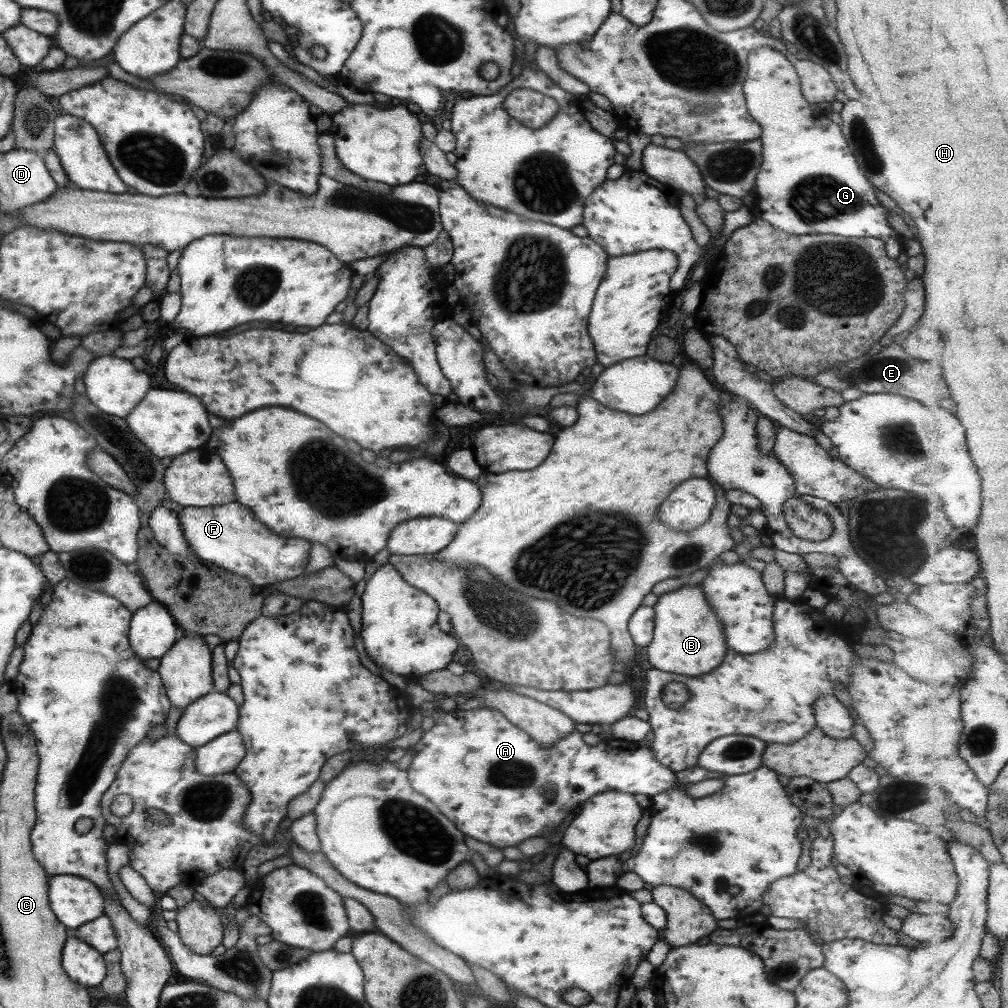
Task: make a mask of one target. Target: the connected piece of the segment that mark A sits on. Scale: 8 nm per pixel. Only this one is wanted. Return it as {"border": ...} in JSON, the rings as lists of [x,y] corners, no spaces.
{"border":[[[484,707],[474,708],[472,710],[457,709],[436,720],[436,724],[430,729],[430,732],[426,732],[422,736],[422,740],[418,740],[418,744],[411,746],[413,750],[412,763],[407,770],[408,778],[412,788],[420,794],[424,794],[428,800],[432,800],[440,812],[444,816],[448,816],[454,826],[464,832],[466,836],[474,838],[480,842],[491,844],[496,848],[504,849],[507,846],[518,846],[522,841],[534,837],[541,837],[546,833],[552,833],[556,830],[556,827],[560,827],[564,820],[572,814],[575,808],[582,807],[582,804],[586,803],[589,799],[596,796],[596,794],[602,794],[609,790],[618,790],[626,794],[646,794],[652,798],[655,794],[660,794],[669,788],[678,788],[684,793],[689,794],[690,799],[699,800],[700,798],[708,797],[708,794],[714,794],[718,790],[724,788],[724,782],[722,780],[708,779],[696,784],[688,784],[687,786],[680,785],[677,782],[676,773],[670,770],[667,766],[664,766],[655,756],[653,750],[649,746],[641,747],[637,743],[628,742],[627,740],[616,740],[614,738],[604,738],[598,744],[590,746],[586,744],[583,739],[583,734],[580,731],[574,729],[571,733],[554,743],[551,747],[545,749],[540,743],[537,743],[529,734],[526,734],[521,728],[514,726],[501,712],[494,709],[488,709]]]}

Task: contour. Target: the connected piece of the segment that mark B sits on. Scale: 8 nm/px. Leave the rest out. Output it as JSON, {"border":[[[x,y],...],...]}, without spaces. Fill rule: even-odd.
{"border":[[[683,584],[681,587],[658,596],[654,604],[654,632],[648,648],[648,662],[662,672],[688,674],[691,677],[708,674],[726,656],[726,638],[722,622],[716,618],[712,606],[708,606],[705,592],[699,585]]]}

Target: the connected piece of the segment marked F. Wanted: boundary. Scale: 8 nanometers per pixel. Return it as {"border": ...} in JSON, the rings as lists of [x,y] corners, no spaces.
{"border":[[[234,502],[224,506],[183,507],[178,516],[185,539],[200,558],[210,560],[216,566],[222,566],[234,574],[246,577],[253,585],[271,585],[305,574],[312,543],[303,538],[283,537],[272,532],[255,517],[252,510],[248,510],[248,506]]]}

